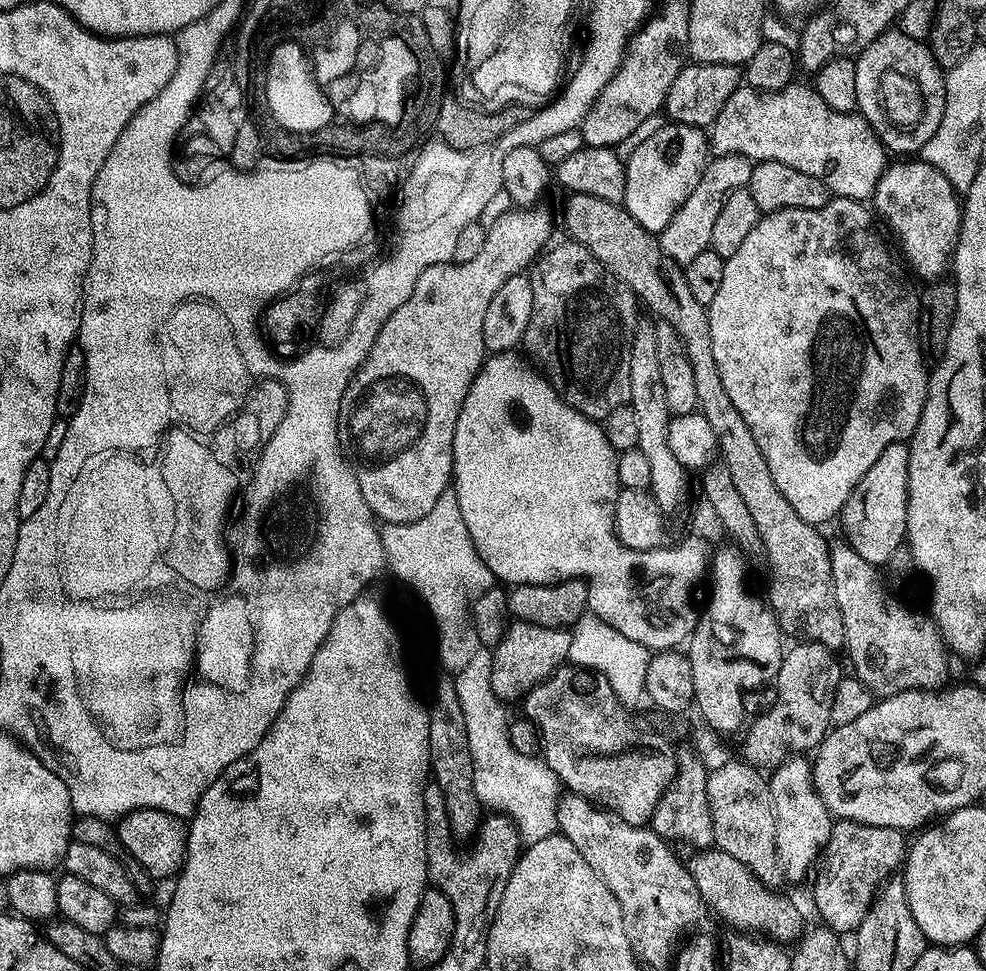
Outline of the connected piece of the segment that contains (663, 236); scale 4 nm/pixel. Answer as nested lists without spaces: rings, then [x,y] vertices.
[[[719,156],[709,159],[702,178],[698,186],[694,186],[690,198],[682,202],[674,218],[670,218],[668,225],[658,233],[660,249],[668,259],[683,266],[690,262],[690,258],[709,251],[714,234],[714,222],[718,222],[718,214],[722,214],[726,198],[730,198],[734,190],[748,187],[752,165],[753,161],[747,160],[745,156]]]

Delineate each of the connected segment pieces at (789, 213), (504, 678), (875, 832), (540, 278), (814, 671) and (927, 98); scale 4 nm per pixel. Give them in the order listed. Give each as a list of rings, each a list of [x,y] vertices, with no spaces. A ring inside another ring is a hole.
[[[845,196],[828,199],[826,206],[818,210],[787,208],[761,215],[754,230],[750,230],[750,235],[742,242],[742,247],[725,259],[718,294],[714,302],[706,305],[714,362],[718,362],[718,374],[722,374],[722,386],[726,386],[730,402],[734,402],[738,414],[746,418],[746,426],[750,426],[750,434],[754,434],[758,450],[762,450],[766,466],[770,466],[774,486],[782,490],[782,498],[794,506],[798,518],[817,526],[824,526],[827,520],[835,521],[839,517],[854,486],[858,486],[858,482],[862,482],[862,474],[878,462],[886,446],[911,440],[926,406],[930,372],[920,349],[920,296],[908,285],[905,269],[896,265],[895,258],[872,229],[872,220],[874,216],[867,203]]]
[[[519,622],[509,623],[504,637],[491,649],[492,673],[486,679],[487,687],[494,690],[501,702],[519,701],[527,696],[529,689],[535,684],[551,676],[561,664],[568,660],[570,654],[571,631],[567,628],[551,628],[550,626],[534,626]]]
[[[837,819],[830,830],[828,847],[824,849],[815,869],[816,881],[812,884],[812,900],[816,903],[816,912],[821,916],[827,927],[833,928],[841,934],[855,933],[856,927],[866,918],[872,899],[876,897],[876,889],[893,875],[892,872],[901,867],[906,859],[905,833],[899,828],[887,828],[886,826],[870,826],[859,824],[853,820]]]
[[[571,238],[565,241],[565,244],[553,243],[531,265],[534,306],[524,331],[522,348],[525,348],[523,351],[535,361],[539,371],[548,377],[556,387],[556,393],[571,408],[592,420],[603,422],[610,410],[618,410],[630,398],[630,350],[638,323],[638,301],[636,295],[617,276],[609,274],[604,264],[598,262],[590,250],[586,250],[586,246]]]
[[[803,643],[785,651],[774,681],[776,701],[765,716],[753,722],[744,742],[743,757],[761,770],[771,770],[793,754],[808,754],[819,749],[833,727],[834,692],[842,679],[840,660],[836,657],[839,655],[825,644]]]
[[[889,30],[882,33],[870,46],[863,48],[855,61],[858,85],[856,106],[859,115],[872,127],[874,134],[889,153],[919,153],[926,146],[926,142],[934,138],[934,130],[938,130],[942,122],[942,110],[946,110],[945,73],[933,59],[932,49],[923,40],[910,38],[899,30]]]

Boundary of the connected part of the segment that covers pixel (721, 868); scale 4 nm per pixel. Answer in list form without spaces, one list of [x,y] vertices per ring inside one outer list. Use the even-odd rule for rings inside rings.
[[[713,846],[710,848],[701,848],[691,853],[693,856],[686,860],[686,867],[690,878],[694,878],[694,886],[700,894],[700,899],[705,905],[709,904],[722,919],[733,924],[736,930],[755,930],[768,938],[775,938],[777,941],[789,942],[797,939],[800,928],[800,912],[784,896],[780,894],[769,894],[761,885],[756,883],[756,879],[738,858],[730,858],[730,854],[721,852],[719,848]]]

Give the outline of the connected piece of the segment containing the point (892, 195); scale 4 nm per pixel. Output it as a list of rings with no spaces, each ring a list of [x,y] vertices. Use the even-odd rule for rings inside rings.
[[[923,158],[901,160],[904,160],[901,164],[889,163],[885,167],[876,184],[876,192],[870,200],[874,205],[875,215],[879,219],[881,216],[888,223],[889,230],[900,239],[900,248],[904,251],[905,258],[908,259],[907,267],[909,269],[912,267],[922,279],[928,280],[924,282],[932,282],[943,277],[940,275],[944,271],[946,273],[949,271],[952,257],[956,254],[956,243],[960,237],[962,200],[954,190],[954,186],[950,186],[950,182],[946,182],[946,177],[938,174],[938,170],[934,170],[934,166],[930,166]]]

